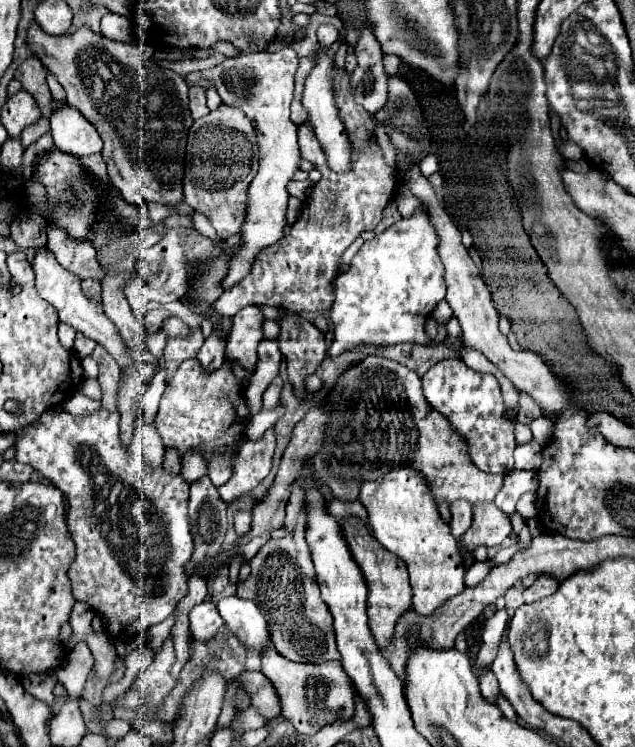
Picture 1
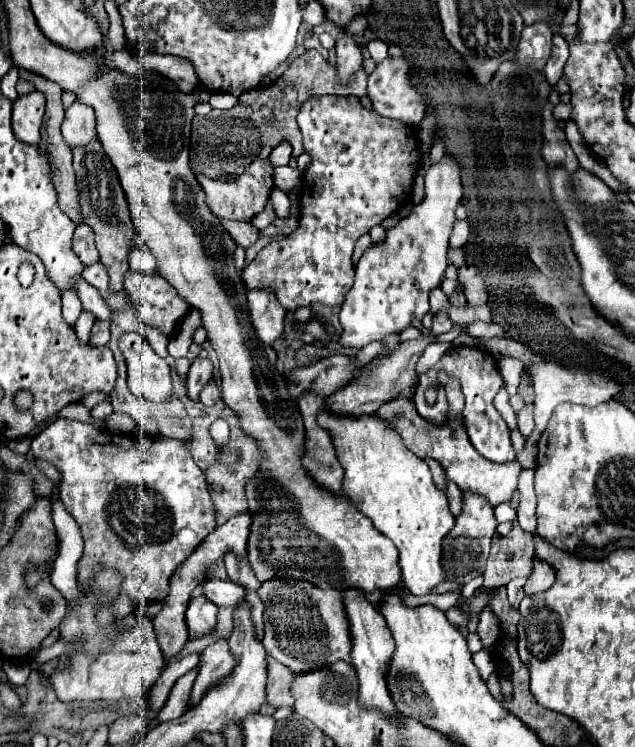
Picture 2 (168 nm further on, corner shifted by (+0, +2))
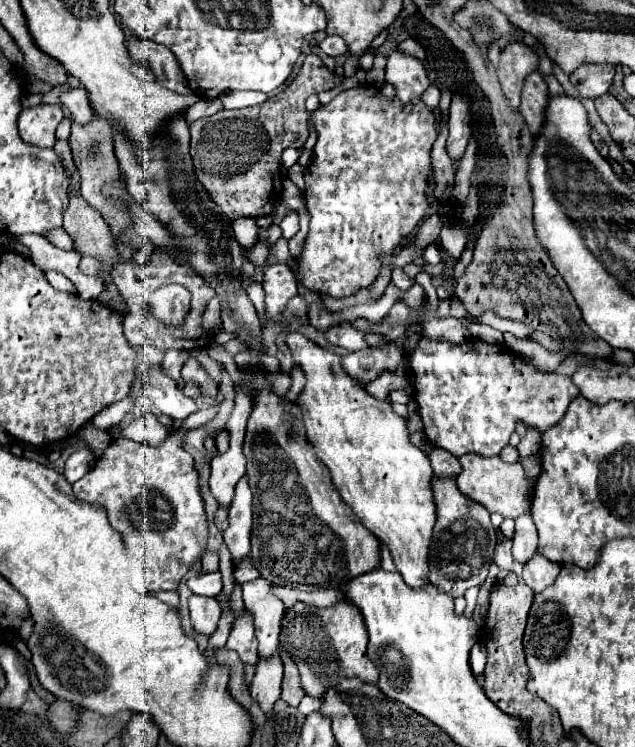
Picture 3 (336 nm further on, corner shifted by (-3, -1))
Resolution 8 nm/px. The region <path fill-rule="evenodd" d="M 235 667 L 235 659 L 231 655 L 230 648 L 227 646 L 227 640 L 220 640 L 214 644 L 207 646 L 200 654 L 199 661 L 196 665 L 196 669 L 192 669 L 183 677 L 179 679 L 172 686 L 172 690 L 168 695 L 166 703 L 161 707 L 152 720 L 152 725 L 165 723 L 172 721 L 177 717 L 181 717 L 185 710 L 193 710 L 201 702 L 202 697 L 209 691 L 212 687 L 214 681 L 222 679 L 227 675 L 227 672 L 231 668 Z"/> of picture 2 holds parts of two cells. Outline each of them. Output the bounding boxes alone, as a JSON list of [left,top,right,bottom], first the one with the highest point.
[[186,640,235,709],[152,669,196,725]]

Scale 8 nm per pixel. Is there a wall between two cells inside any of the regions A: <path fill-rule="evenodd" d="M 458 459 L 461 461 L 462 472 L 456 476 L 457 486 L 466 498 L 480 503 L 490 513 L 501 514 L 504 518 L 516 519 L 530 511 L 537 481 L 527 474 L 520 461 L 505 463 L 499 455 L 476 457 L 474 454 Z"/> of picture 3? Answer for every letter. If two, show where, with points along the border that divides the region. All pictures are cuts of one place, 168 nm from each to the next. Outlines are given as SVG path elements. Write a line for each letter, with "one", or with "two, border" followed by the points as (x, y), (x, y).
A: one

